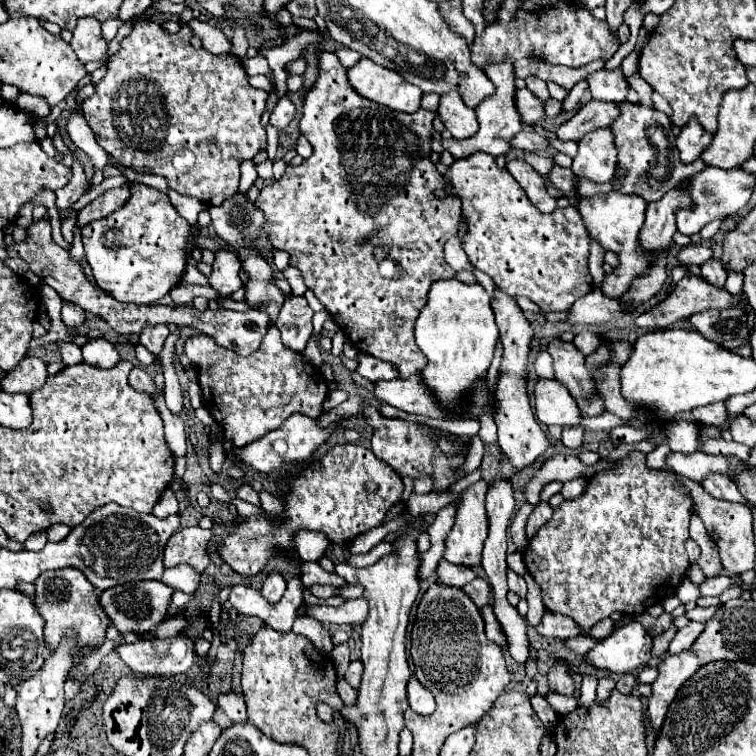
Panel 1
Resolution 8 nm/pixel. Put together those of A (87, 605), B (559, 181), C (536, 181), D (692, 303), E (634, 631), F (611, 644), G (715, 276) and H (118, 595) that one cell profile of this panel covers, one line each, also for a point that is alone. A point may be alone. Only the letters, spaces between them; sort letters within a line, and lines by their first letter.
A
B
C
D
E F
G
H

